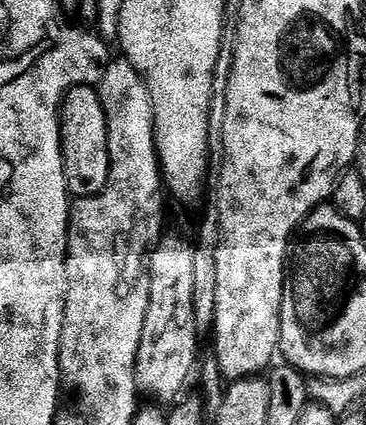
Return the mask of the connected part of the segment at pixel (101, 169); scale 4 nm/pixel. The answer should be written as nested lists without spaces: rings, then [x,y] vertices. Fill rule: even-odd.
[[[93,86],[74,87],[67,91],[60,112],[62,124],[62,160],[66,163],[66,184],[71,196],[87,199],[106,188],[110,172],[108,121],[104,105]]]

